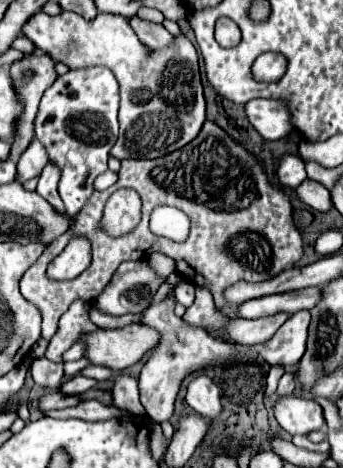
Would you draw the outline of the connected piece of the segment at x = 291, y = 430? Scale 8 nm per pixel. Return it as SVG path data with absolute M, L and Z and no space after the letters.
M301 396L279 398L275 402L275 418L279 426L291 436L309 434L325 426L321 406L315 400L307 400Z

